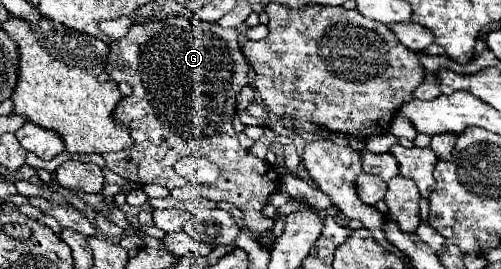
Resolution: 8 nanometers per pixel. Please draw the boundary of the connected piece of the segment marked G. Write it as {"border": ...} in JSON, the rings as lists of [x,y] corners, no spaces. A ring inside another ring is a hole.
{"border":[[[167,18],[159,22],[133,24],[123,38],[113,40],[109,44],[105,72],[111,76],[111,80],[129,82],[133,86],[133,94],[123,98],[117,106],[115,118],[129,126],[135,146],[105,154],[103,158],[107,168],[125,180],[139,184],[161,184],[169,190],[189,182],[205,200],[231,202],[243,212],[245,228],[253,234],[253,238],[265,248],[271,248],[275,242],[275,234],[271,230],[273,220],[263,214],[263,208],[279,190],[281,178],[275,172],[275,166],[255,158],[239,144],[231,122],[223,122],[223,116],[233,116],[237,92],[249,84],[249,64],[237,38],[239,34],[235,28],[223,28],[219,24],[201,20],[195,22],[191,18]]]}

